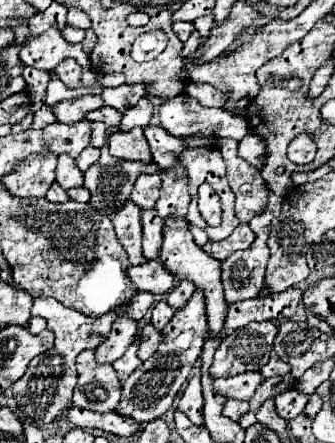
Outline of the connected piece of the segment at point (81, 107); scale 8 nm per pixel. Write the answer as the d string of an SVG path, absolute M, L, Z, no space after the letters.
M81 96L81 98L75 98L75 100L65 100L65 102L55 104L53 114L55 114L57 122L73 124L73 122L83 120L85 112L97 110L101 106L103 106L101 96Z

